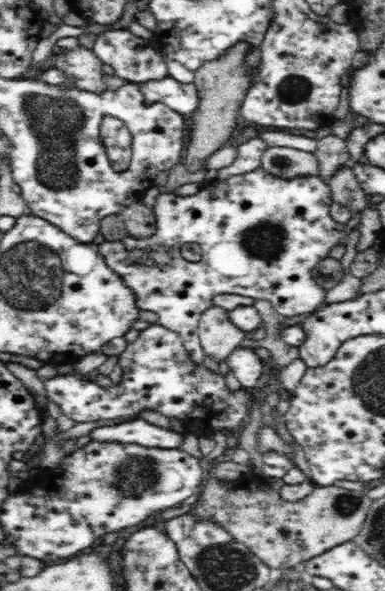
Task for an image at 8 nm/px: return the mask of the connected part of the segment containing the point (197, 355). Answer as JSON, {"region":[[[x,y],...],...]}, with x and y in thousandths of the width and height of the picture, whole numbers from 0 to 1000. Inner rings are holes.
{"region":[[[678,281],[670,286],[631,294],[595,298],[595,301],[574,306],[527,310],[517,323],[494,332],[468,332],[439,325],[418,327],[405,335],[405,343],[397,350],[403,364],[403,391],[397,399],[387,399],[387,403],[345,403],[343,399],[330,398],[325,403],[314,403],[314,406],[294,406],[294,409],[273,406],[268,411],[255,415],[255,421],[265,430],[265,437],[273,438],[278,452],[283,452],[294,460],[309,464],[319,472],[325,484],[332,484],[345,492],[353,504],[353,516],[364,523],[405,528],[410,547],[439,558],[465,563],[470,572],[478,575],[478,587],[488,592],[496,609],[509,613],[509,616],[525,616],[527,606],[532,606],[532,596],[522,585],[519,572],[514,570],[514,545],[522,531],[527,531],[532,525],[556,518],[553,504],[566,497],[618,497],[660,504],[660,508],[699,508],[712,523],[730,531],[730,535],[745,536],[792,531],[792,528],[813,530],[823,523],[834,523],[844,518],[842,504],[847,491],[834,487],[834,484],[818,477],[810,459],[821,455],[823,447],[829,447],[834,440],[855,437],[852,426],[865,420],[865,416],[886,413],[883,409],[891,413],[891,409],[896,409],[896,403],[901,403],[899,394],[891,391],[896,377],[886,379],[883,376],[870,376],[857,364],[860,343],[860,320],[829,298],[779,298],[740,303],[696,293]],[[491,409],[506,409],[522,418],[527,437],[525,440],[517,440],[517,443],[496,445],[481,440],[468,428],[475,413]]]}

